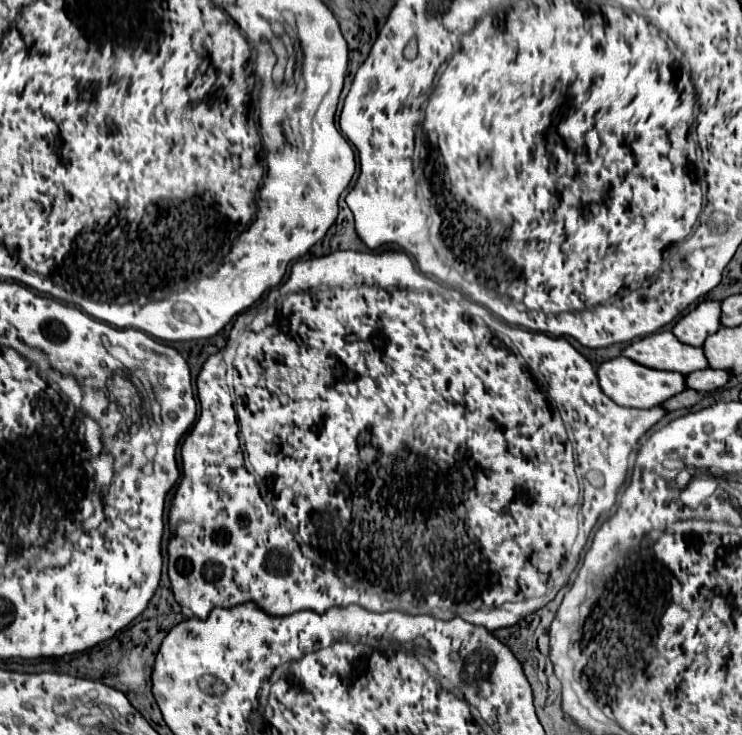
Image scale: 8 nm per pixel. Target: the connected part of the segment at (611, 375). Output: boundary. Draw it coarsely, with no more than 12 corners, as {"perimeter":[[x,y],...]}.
{"perimeter":[[604,361],[600,389],[622,407],[650,409],[684,391],[684,375]]}

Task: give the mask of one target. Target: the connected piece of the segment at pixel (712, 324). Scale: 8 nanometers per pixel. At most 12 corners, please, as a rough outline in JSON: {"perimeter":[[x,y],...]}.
{"perimeter":[[702,301],[672,333],[680,343],[702,347],[720,329],[720,303]]}

